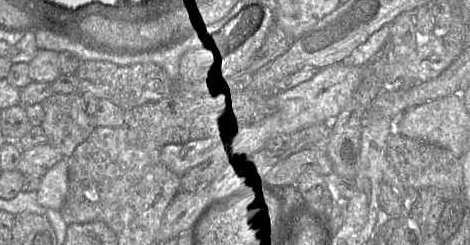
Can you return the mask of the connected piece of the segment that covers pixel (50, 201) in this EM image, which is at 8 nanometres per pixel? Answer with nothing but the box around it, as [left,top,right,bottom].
[37,159,68,211]

